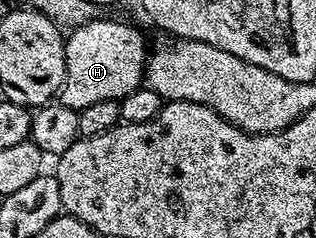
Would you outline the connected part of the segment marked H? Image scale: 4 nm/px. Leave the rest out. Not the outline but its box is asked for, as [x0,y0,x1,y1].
[60,20,146,110]

